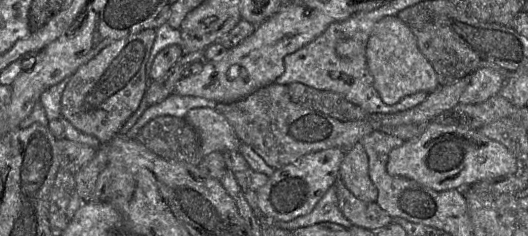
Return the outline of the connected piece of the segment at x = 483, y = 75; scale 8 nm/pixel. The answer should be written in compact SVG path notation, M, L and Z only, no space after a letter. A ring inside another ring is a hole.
M480 68L470 75L470 83L460 97L459 103L479 104L498 94L505 82L504 74L491 69Z

